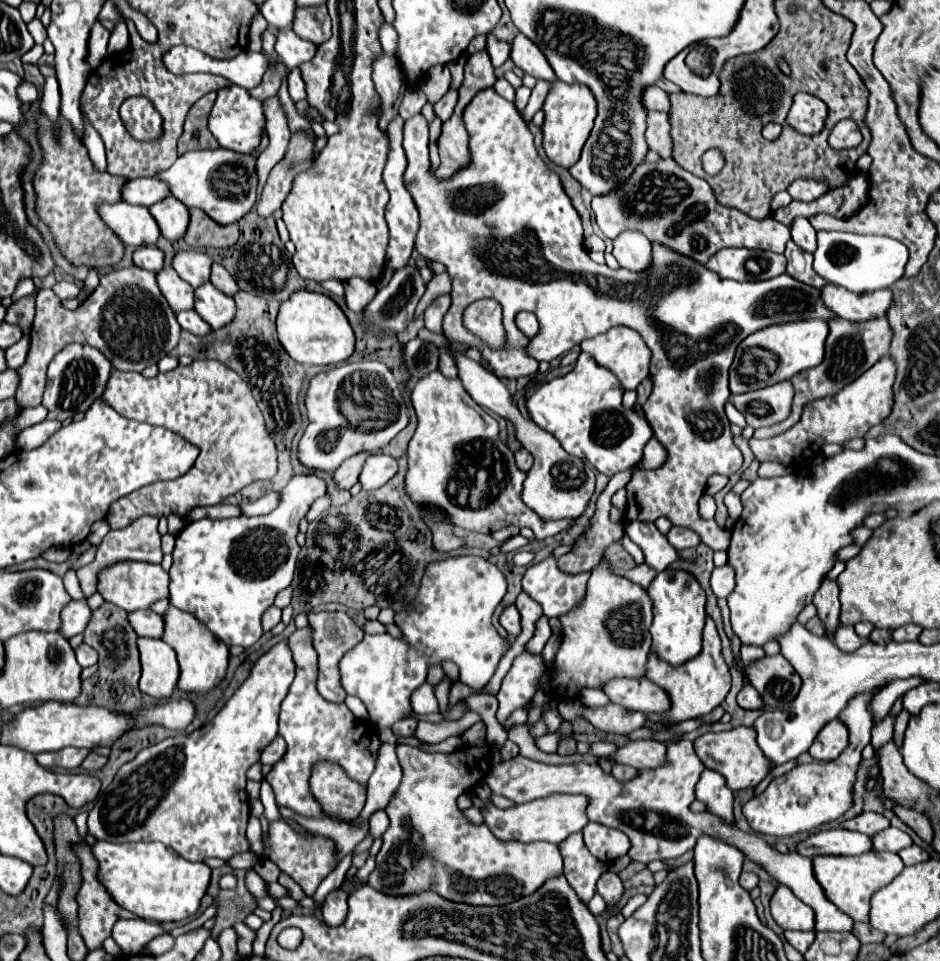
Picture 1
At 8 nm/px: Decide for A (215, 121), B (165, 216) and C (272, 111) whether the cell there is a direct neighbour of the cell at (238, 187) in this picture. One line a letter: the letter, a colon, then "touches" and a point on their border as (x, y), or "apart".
A: touches (234, 150)
B: touches (181, 201)
C: touches (257, 174)

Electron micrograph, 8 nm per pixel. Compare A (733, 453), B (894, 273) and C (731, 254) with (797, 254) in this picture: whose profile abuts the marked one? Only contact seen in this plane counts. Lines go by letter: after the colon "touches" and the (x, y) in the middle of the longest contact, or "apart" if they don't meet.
A: touches (802, 281)
B: touches (817, 271)
C: touches (786, 262)

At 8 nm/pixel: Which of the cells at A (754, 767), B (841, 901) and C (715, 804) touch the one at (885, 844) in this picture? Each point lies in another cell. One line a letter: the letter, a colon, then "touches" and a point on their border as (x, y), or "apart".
A: apart
B: touches (885, 851)
C: apart

